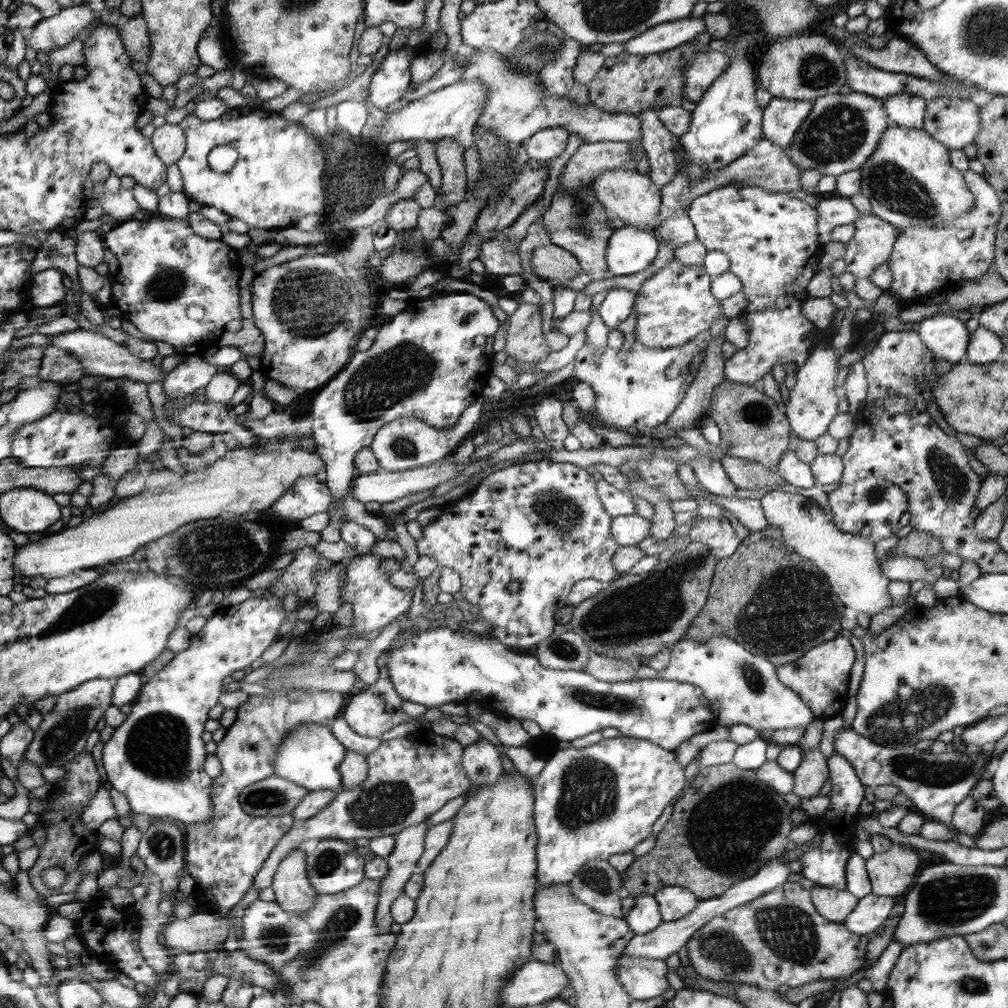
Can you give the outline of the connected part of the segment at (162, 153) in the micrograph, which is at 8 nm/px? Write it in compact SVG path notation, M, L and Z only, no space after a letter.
M166 122L156 127L151 140L155 151L159 153L160 160L164 160L167 167L177 164L187 148L186 132L178 122Z

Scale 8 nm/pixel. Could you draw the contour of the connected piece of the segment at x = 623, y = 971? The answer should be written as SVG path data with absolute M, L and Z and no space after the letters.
M621 954L618 962L618 981L632 995L633 1000L650 1000L662 996L670 988L668 984L668 968L664 960L657 958L633 958Z

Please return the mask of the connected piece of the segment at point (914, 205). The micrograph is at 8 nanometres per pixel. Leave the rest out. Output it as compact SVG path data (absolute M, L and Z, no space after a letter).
M893 124L885 130L880 147L875 154L861 167L860 192L870 200L872 213L896 228L936 225L948 219L956 219L972 209L974 196L968 190L963 172L952 166L949 158L950 149L931 133L920 128L900 128Z

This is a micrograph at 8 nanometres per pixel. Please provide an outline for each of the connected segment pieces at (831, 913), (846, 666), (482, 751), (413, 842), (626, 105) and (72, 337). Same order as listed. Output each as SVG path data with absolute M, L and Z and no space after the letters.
M820 885L811 889L811 900L822 917L834 923L843 923L859 902L859 898L846 889L838 890Z
M840 636L808 651L794 663L778 666L776 672L783 684L799 693L800 698L810 706L816 718L824 716L830 718L846 706L848 678L850 678L850 668L854 660L856 660L856 654L850 639Z
M485 738L464 747L463 767L473 787L478 788L496 785L505 772L499 748Z
M426 821L417 825L405 828L395 835L395 847L387 856L389 873L381 882L381 898L378 904L378 922L376 927L379 930L386 930L392 927L394 920L391 914L392 901L400 896L406 881L416 872L419 858L424 852L425 836L429 826Z
M704 30L692 40L664 52L640 56L623 51L617 56L607 57L604 66L587 85L590 103L610 114L631 115L680 103L685 94L685 62L696 52L708 52L708 44L710 34Z
M86 329L74 330L74 332L66 332L66 334L57 334L51 338L49 343L51 346L67 350L76 360L80 362L85 374L90 376L106 376L114 379L132 379L138 382L163 382L164 373L162 367L152 363L152 360L144 360L143 358L133 355L124 345L114 342L100 333L95 333Z

